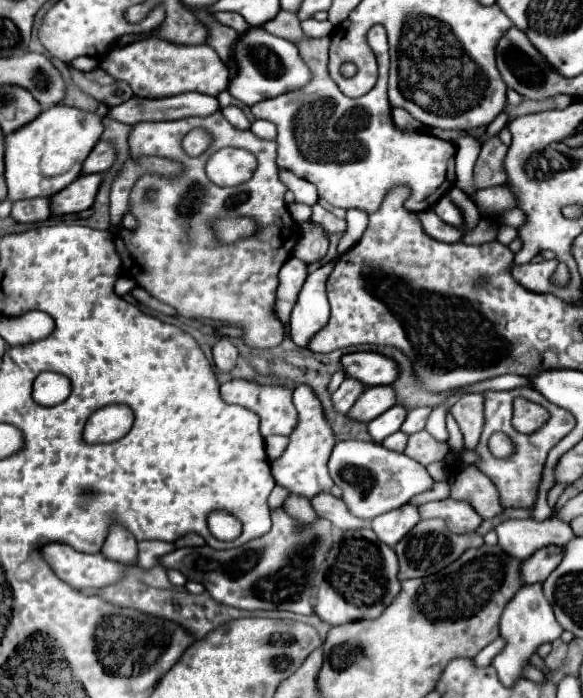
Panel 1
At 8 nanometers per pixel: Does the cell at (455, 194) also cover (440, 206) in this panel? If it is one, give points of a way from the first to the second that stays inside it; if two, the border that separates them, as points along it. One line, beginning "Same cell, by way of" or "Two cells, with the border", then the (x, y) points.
Two cells, with the border (447, 196), (462, 209), (465, 220), (464, 228), (462, 228), (462, 230)

